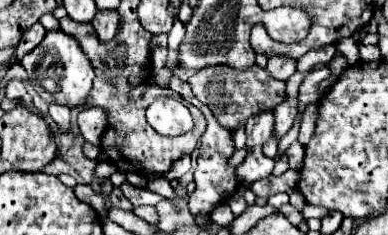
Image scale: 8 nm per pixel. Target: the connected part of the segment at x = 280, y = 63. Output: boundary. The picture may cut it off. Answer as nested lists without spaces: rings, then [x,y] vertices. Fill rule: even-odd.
[[[277,56],[275,60],[267,62],[267,72],[275,80],[287,80],[295,72],[295,60],[287,60],[287,58]]]

